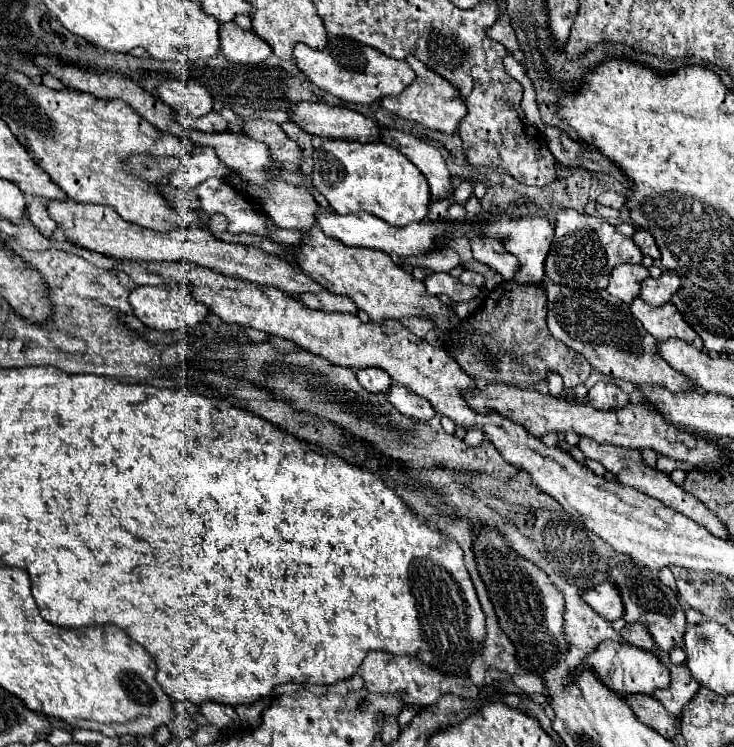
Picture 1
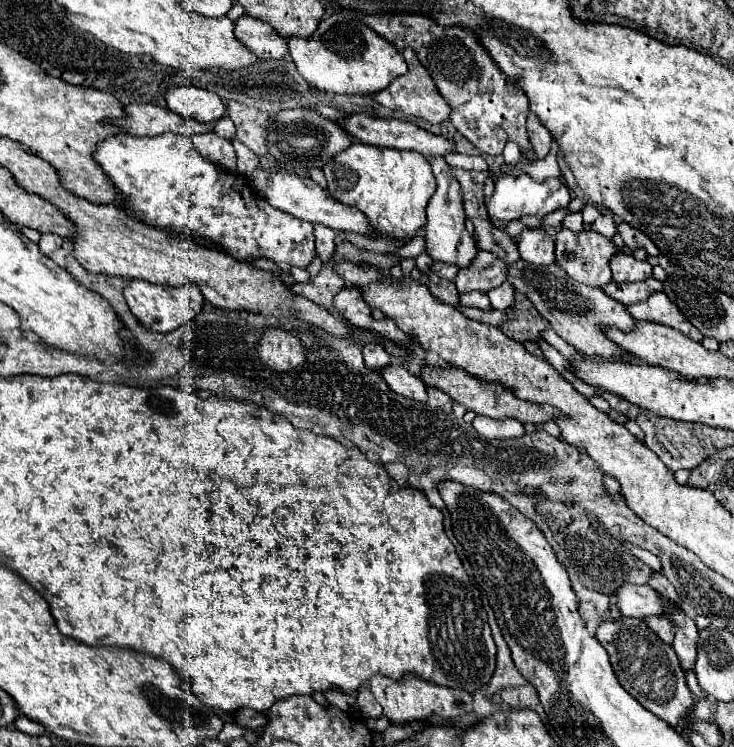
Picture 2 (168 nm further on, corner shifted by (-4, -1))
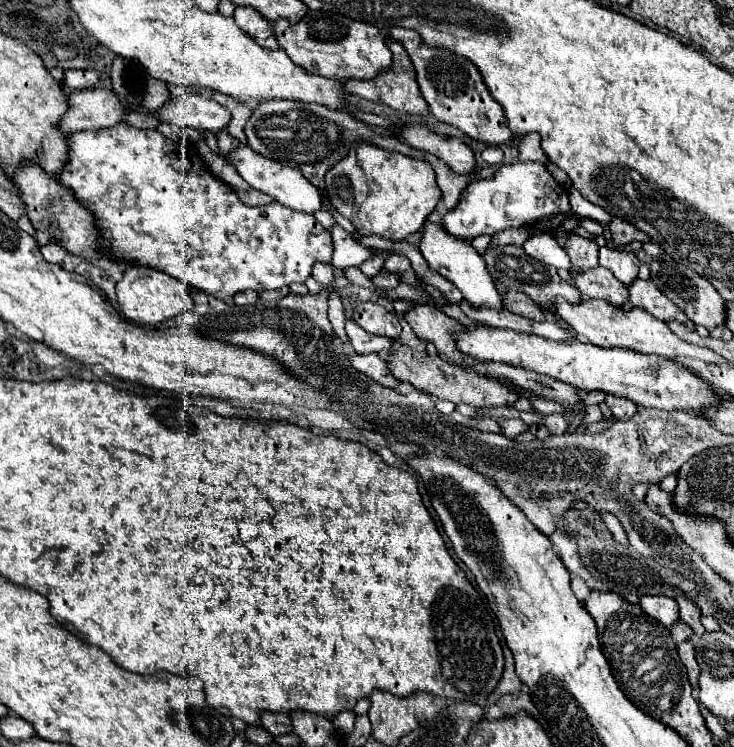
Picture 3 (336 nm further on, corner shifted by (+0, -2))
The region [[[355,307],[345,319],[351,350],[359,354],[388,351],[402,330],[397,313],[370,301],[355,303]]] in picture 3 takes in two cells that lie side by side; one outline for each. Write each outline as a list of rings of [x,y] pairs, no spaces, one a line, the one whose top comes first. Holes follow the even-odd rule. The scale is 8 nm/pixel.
[[[370,301],[355,303],[355,307],[350,313],[350,318],[366,332],[391,338],[392,341],[400,337],[402,327],[395,311]]]
[[[351,318],[345,319],[345,331],[349,340],[348,346],[351,350],[359,352],[359,354],[388,351],[393,344],[391,338],[369,334]]]

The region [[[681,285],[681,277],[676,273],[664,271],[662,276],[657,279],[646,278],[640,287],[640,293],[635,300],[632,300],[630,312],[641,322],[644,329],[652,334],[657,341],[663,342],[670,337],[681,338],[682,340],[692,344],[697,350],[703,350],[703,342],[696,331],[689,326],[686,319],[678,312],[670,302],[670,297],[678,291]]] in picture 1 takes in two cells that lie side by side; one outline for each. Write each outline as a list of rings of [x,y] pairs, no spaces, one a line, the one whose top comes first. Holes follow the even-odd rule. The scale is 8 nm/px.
[[[664,271],[657,279],[646,278],[640,287],[637,298],[644,300],[649,306],[661,305],[670,302],[670,297],[678,291],[681,277],[676,273]]]
[[[636,297],[629,307],[632,315],[657,341],[663,342],[670,337],[681,338],[697,350],[703,350],[702,339],[671,302],[649,306],[644,300]]]

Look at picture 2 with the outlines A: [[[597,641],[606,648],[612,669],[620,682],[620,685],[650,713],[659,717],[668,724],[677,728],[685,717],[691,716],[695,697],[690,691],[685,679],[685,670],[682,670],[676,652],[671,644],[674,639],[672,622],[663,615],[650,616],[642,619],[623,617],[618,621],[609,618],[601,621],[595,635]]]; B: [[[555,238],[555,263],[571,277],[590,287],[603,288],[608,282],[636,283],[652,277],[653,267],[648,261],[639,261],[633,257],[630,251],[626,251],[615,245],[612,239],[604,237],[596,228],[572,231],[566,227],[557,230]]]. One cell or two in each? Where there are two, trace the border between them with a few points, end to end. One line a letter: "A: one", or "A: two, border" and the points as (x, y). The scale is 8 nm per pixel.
A: two, border (644, 620), (644, 623), (664, 643), (670, 645)
B: two, border (624, 251), (617, 254), (609, 262), (613, 279)

